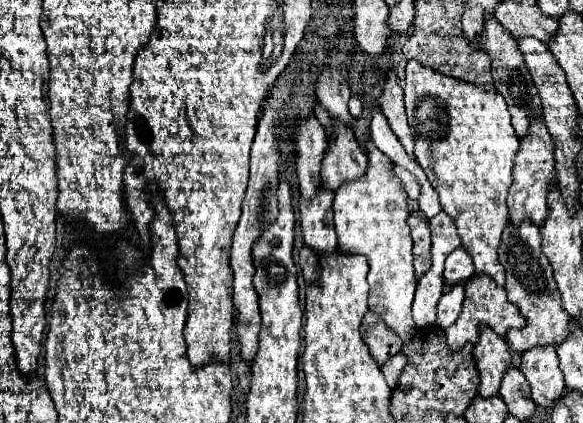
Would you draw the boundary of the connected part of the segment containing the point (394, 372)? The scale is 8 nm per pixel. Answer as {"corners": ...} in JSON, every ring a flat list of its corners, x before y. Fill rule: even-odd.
{"corners":[[398,352,394,358,390,358,384,366,382,366,382,372,384,372,384,376,386,376,386,382,388,382,388,386,394,390,396,388,396,384,400,382,400,372,404,370,404,364,408,364,408,358,402,354,402,352]]}

